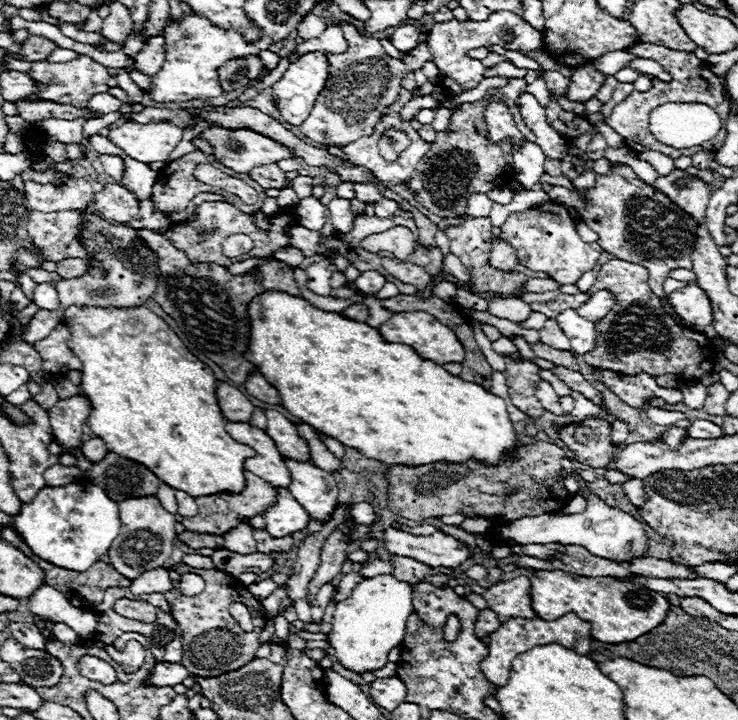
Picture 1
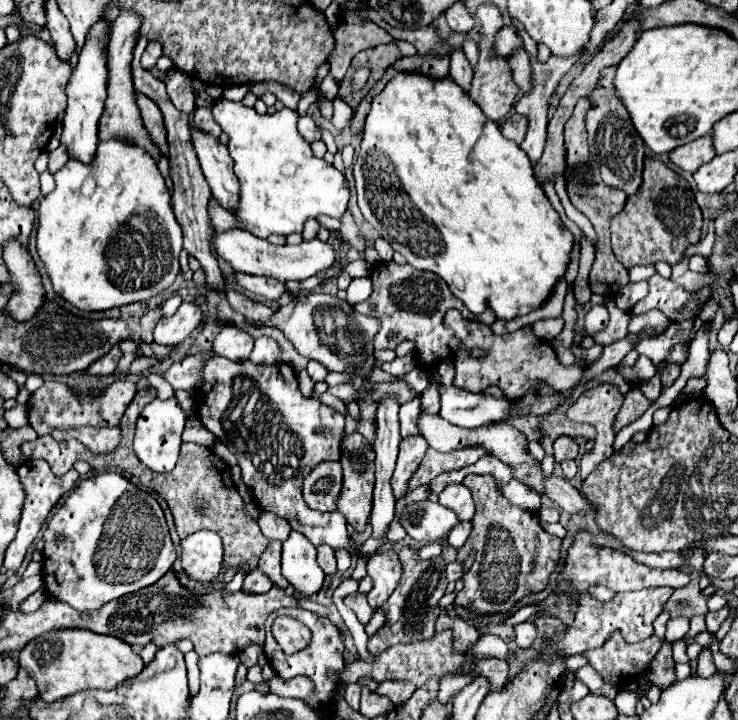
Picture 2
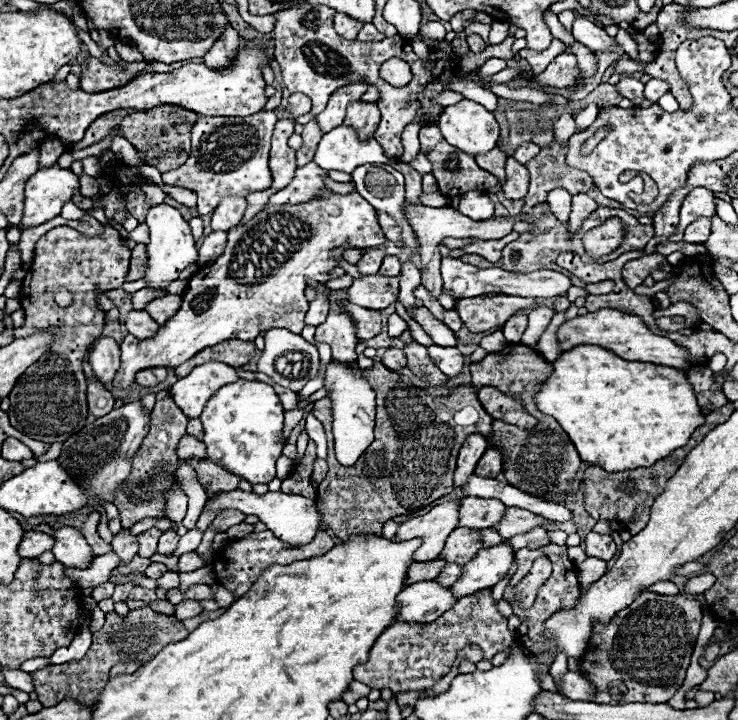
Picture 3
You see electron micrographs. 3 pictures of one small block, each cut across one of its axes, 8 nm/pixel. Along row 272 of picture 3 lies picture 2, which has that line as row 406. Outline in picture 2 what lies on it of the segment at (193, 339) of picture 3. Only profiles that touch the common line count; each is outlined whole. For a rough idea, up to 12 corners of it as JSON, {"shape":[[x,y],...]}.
{"shape":[[210,354],[198,418],[266,512],[360,556],[302,480],[340,460],[344,414],[288,364]]}

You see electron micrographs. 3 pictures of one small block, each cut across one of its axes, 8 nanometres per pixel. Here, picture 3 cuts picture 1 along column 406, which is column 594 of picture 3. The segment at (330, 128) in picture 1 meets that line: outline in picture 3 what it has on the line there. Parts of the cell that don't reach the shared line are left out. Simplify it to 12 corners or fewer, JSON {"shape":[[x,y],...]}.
{"shape":[[574,42],[572,52],[584,78],[594,76],[598,58],[592,50]]}

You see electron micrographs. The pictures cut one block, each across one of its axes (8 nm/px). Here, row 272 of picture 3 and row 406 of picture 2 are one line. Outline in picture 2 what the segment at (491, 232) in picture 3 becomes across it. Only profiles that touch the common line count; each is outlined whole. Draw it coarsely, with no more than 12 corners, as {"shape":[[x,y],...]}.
{"shape":[[436,386],[420,396],[426,414],[440,412],[440,394]]}

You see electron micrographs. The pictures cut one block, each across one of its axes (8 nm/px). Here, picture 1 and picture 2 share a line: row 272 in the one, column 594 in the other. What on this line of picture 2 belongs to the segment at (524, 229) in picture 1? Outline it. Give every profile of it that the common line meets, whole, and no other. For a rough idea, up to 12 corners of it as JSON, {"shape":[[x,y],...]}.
{"shape":[[578,532],[560,594],[682,588],[690,572],[654,570]]}

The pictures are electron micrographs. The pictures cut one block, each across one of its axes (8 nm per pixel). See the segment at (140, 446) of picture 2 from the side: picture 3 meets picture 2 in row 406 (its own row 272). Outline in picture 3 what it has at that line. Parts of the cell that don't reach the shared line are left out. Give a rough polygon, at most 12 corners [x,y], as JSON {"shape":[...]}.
{"shape":[[158,204],[146,224],[146,288],[166,290],[198,250],[182,214]]}

